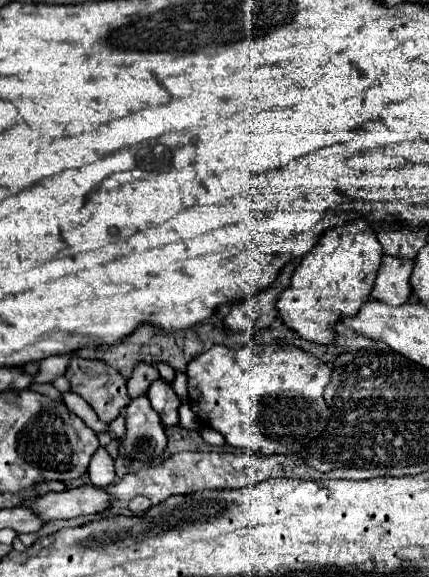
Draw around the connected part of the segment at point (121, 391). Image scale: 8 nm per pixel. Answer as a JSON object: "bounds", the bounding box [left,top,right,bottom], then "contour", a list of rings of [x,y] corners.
{"bounds":[65,354,129,424],"contour":[[[73,354],[71,362],[67,366],[65,378],[71,382],[71,390],[75,394],[79,394],[95,410],[99,420],[103,420],[107,424],[111,420],[115,420],[121,414],[121,410],[127,406],[127,402],[129,402],[127,390],[125,390],[127,382],[123,380],[123,376],[117,370],[113,370],[111,366],[107,366],[105,362],[101,362],[101,360],[83,360],[77,354]]]}

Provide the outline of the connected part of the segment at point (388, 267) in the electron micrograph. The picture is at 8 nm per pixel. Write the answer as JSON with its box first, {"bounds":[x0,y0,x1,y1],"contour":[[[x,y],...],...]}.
{"bounds":[371,258,413,306],"contour":[[[383,258],[371,298],[385,302],[389,306],[403,306],[405,302],[409,302],[411,270],[413,270],[413,262],[399,262],[397,258]]]}

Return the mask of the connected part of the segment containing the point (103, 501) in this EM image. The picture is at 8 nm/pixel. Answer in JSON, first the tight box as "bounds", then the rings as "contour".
{"bounds":[25,486,113,520],"contour":[[[81,486],[65,492],[49,492],[35,500],[27,500],[25,506],[33,508],[45,520],[57,518],[77,518],[87,514],[101,514],[113,504],[107,490],[95,486]]]}

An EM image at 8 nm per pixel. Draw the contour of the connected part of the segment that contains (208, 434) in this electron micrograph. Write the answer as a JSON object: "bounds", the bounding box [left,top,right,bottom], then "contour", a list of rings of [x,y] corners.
{"bounds":[201,428,225,446],"contour":[[[205,428],[201,436],[203,436],[203,440],[205,440],[207,444],[211,444],[211,446],[223,446],[223,444],[225,444],[225,438],[223,438],[217,430],[213,430],[213,428]]]}

